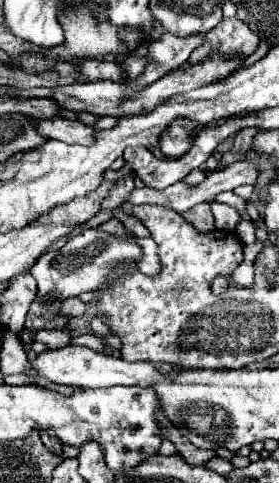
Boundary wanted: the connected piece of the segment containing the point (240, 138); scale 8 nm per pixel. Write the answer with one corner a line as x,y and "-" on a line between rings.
243,128
235,134
233,138
233,148
227,150
221,160
219,160
219,168
225,168
237,160
243,160
243,156
251,150
251,142
253,142
253,136
257,134
257,128

